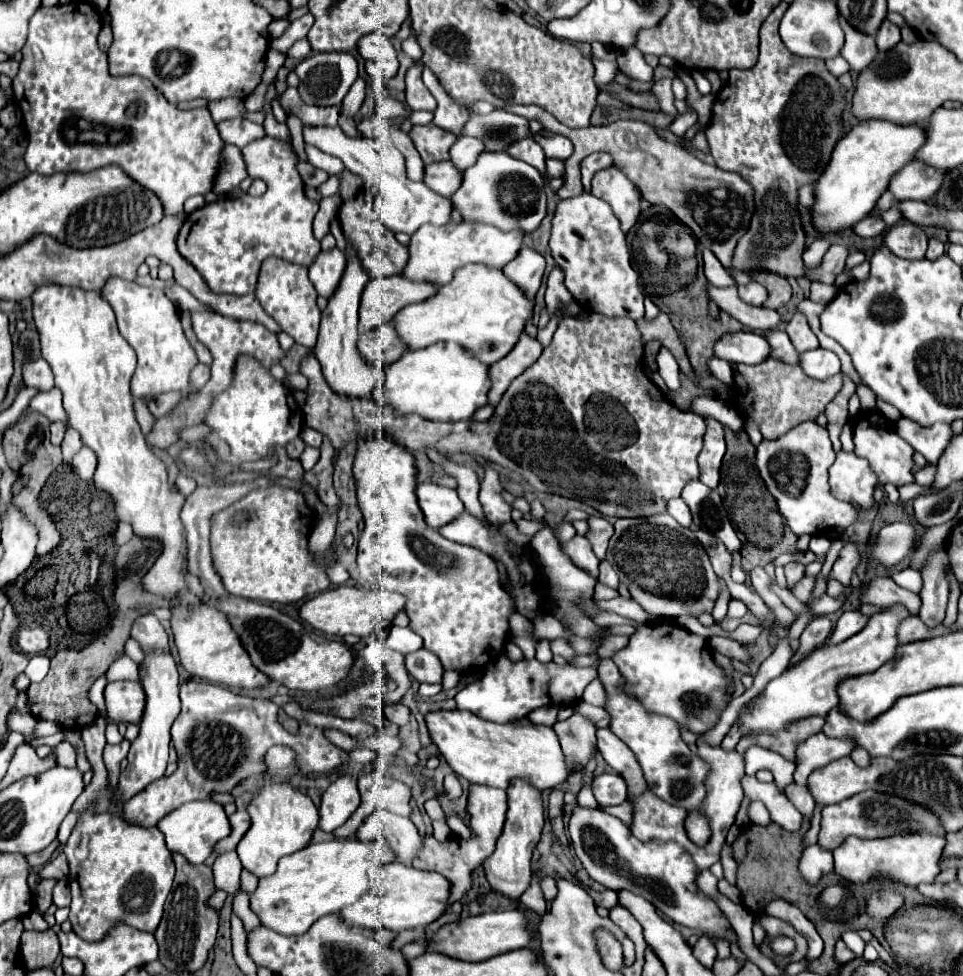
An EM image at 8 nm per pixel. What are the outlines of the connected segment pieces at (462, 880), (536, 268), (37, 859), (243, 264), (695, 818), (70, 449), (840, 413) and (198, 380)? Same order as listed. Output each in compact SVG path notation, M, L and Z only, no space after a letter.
M471 785L469 787L469 799L467 799L467 813L469 813L469 827L471 827L472 836L470 840L458 840L458 837L452 841L452 837L447 839L447 843L441 847L433 837L425 839L425 845L421 853L417 853L413 867L423 869L423 871L435 871L451 883L449 891L449 905L457 899L461 899L469 887L471 887L471 871L481 865L493 851L497 837L501 835L503 823L505 823L505 813L507 813L507 793L497 787L487 787L487 785Z
M523 247L517 253L517 257L503 267L505 277L509 277L509 281L513 281L529 299L535 297L535 293L541 285L543 271L545 271L543 255L539 255L537 251L529 249L529 247Z
M53 841L53 845L49 845L47 849L43 849L41 853L33 853L33 855L29 855L29 857L27 857L29 867L31 867L31 869L35 869L35 867L43 867L43 865L51 859L51 855L53 855L55 849L57 849L57 841Z
M263 137L243 147L241 152L248 175L267 183L265 195L217 201L195 209L185 217L177 235L179 253L201 273L209 289L229 295L253 293L259 265L269 255L311 265L321 251L313 235L313 217L319 205L305 197L305 185L293 163L297 157L291 145L273 137Z
M601 659L597 671L599 671L599 679L607 693L605 711L611 717L609 729L635 753L635 757L645 773L645 781L649 785L649 789L657 797L665 799L667 803L685 807L689 811L689 817L685 821L689 839L697 845L705 845L709 839L709 825L707 825L705 817L699 813L699 805L705 797L703 779L709 769L707 763L689 751L689 747L681 739L679 725L675 721L669 721L669 717L655 717L653 713L647 713L637 699L633 699L617 689L621 685L621 675L611 659Z
M67 426L65 436L61 444L64 463L71 464L73 454L79 450L79 443L82 443L79 433L72 427Z
M847 377L843 379L843 389L841 393L837 393L837 397L827 405L825 409L825 417L829 421L827 425L827 431L829 431L829 437L833 441L833 449L841 449L841 443L839 443L839 433L841 433L841 427L847 423L849 419L849 411L847 411L847 401L849 397L855 393L855 385L853 381L849 381Z
M197 363L197 367L191 371L193 389L201 389L207 381L209 381L209 367L205 363Z

